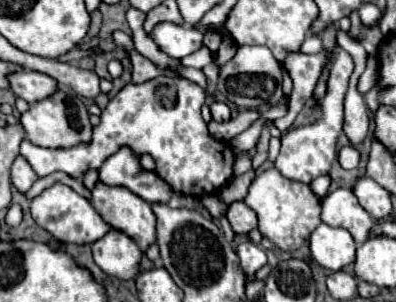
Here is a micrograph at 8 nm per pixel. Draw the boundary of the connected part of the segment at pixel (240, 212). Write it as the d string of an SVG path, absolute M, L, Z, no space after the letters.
M243 202L229 204L225 216L227 216L227 220L229 220L235 234L247 234L257 226L255 212L251 212L251 208L247 208Z

